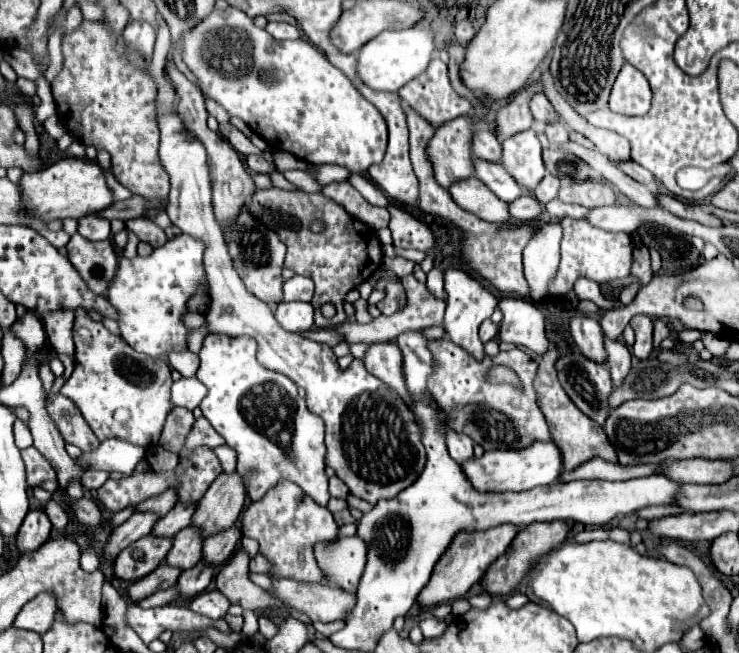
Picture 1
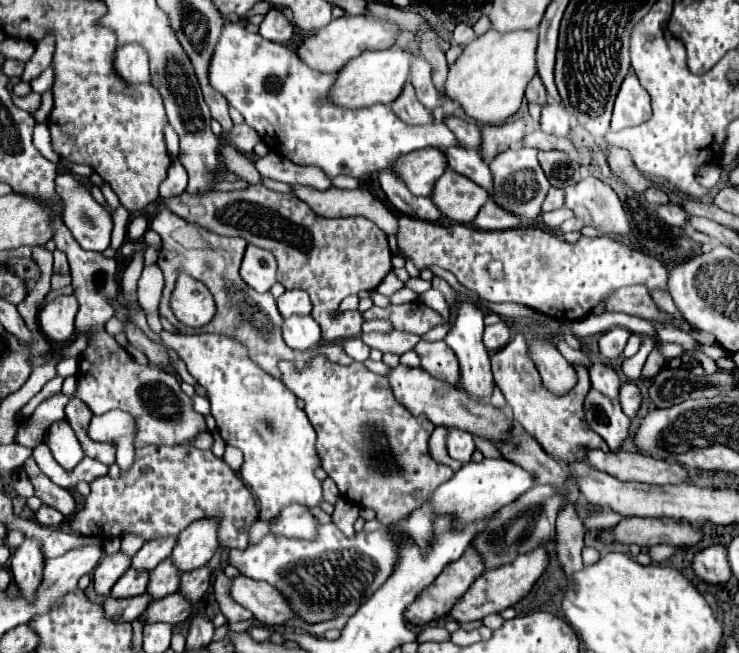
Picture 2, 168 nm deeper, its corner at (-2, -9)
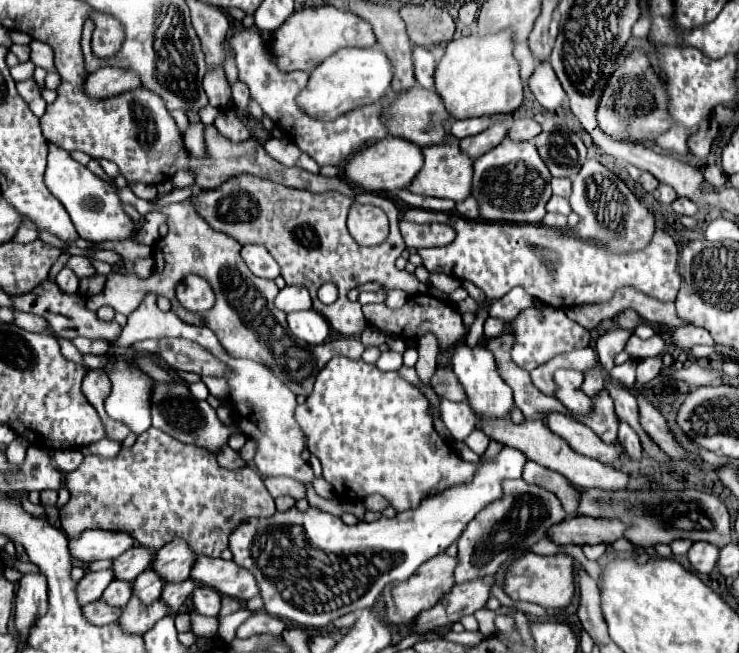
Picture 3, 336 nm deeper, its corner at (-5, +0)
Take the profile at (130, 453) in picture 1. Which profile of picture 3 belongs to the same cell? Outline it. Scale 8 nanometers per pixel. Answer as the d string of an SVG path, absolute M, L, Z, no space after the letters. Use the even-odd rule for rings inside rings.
M109 361L105 366L105 373L109 375L112 384L111 395L105 401L105 409L109 417L123 421L131 427L133 433L143 433L145 429L151 427L151 395L153 395L153 379L141 371L135 363L131 361Z

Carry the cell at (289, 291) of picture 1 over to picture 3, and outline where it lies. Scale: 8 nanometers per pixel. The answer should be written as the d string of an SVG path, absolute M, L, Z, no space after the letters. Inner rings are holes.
M285 287L279 291L279 295L275 297L275 305L277 309L291 313L291 311L303 311L311 307L311 297L309 291L305 287Z

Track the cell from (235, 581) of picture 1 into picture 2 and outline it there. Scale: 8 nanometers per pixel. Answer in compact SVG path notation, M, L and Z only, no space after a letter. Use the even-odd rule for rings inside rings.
M146 446L146 450L136 450L130 474L120 474L118 480L112 480L110 476L96 478L90 488L92 492L88 494L84 508L72 518L70 528L84 536L96 536L98 540L122 536L126 532L138 532L144 540L168 534L176 536L194 520L208 516L220 518L220 548L208 564L216 576L214 594L220 612L228 622L248 620L248 610L232 600L230 578L220 574L218 566L224 548L248 548L248 528L258 520L258 510L250 490L224 460L216 458L212 450L198 450L194 446Z

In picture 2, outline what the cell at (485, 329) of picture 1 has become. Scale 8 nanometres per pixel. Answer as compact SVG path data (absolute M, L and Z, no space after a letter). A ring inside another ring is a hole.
M506 318L496 326L486 326L486 330L484 330L484 346L490 352L500 350L502 346L506 346L508 340L510 340L510 328L508 328L508 320Z

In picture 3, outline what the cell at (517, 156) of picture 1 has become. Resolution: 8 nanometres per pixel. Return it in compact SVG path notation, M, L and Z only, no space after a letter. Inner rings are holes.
M503 139L483 157L473 163L473 189L479 215L489 221L503 223L541 223L545 205L551 199L551 173L541 161L537 147L531 141Z

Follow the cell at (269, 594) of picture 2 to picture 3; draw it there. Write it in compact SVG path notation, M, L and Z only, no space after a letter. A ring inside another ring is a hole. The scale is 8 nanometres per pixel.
M197 555L191 567L191 579L239 601L257 597L257 585L253 581L253 575L247 569L237 567L233 561L225 561L221 557L215 559L207 555Z

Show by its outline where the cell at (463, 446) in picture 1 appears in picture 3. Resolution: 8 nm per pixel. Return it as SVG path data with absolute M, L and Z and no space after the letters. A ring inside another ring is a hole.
M441 399L439 409L441 409L441 419L455 441L463 441L475 429L477 417L473 415L467 403Z

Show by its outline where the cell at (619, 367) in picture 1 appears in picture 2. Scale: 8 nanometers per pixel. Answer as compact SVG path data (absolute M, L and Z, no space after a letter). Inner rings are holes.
M622 382L620 386L620 404L622 404L622 410L628 418L634 418L638 408L640 408L640 402L642 402L642 396L640 396L640 390L636 384L632 382Z

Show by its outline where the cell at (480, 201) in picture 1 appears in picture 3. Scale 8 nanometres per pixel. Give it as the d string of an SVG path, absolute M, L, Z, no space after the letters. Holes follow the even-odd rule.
M447 121L445 127L445 141L437 143L437 145L427 145L421 147L423 153L423 167L417 173L417 177L411 181L411 185L407 189L411 189L417 195L429 195L429 197L443 197L443 199L453 199L463 201L465 197L469 197L469 189L471 189L471 179L473 179L473 161L469 157L465 157L465 153L461 153L459 145L457 145L457 137L451 137L451 123Z

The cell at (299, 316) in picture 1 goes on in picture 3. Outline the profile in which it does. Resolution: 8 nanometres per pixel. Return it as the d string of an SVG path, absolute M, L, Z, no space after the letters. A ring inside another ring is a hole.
M315 309L289 313L287 323L289 323L289 329L293 331L293 335L309 345L321 345L331 331L329 321Z

